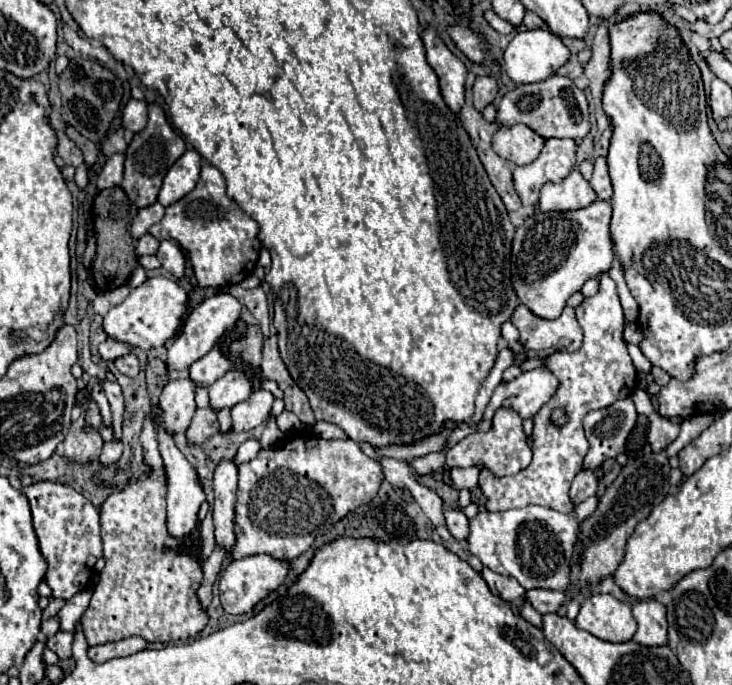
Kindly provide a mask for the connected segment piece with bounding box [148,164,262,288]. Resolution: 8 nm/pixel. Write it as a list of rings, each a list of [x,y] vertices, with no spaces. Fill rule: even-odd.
[[[204,164],[196,188],[182,200],[170,204],[164,218],[148,228],[148,234],[160,242],[176,240],[190,260],[198,284],[202,288],[220,288],[240,284],[254,272],[262,248],[258,230],[258,222],[252,220],[236,200],[228,198],[224,176],[214,166]]]

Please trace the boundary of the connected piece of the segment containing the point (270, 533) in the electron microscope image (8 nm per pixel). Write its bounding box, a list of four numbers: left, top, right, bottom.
[228,430,382,560]

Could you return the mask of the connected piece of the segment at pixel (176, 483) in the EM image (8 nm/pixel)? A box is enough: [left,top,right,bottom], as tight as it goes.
[156,416,204,538]

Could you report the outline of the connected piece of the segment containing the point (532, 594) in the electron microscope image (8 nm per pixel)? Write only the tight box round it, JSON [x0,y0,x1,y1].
[524,590,566,614]

